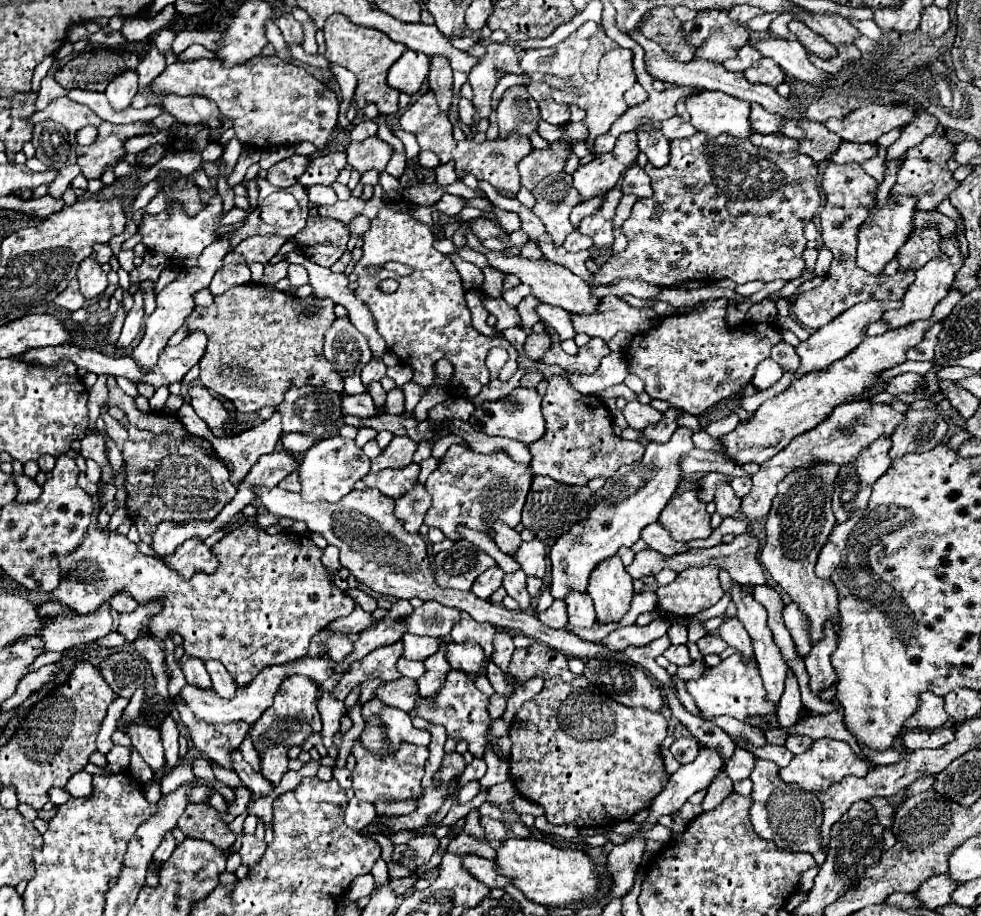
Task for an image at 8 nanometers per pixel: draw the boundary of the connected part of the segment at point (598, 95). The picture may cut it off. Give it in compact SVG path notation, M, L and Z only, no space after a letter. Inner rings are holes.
M593 21L583 23L565 41L551 49L525 51L521 59L521 69L527 77L531 77L531 81L541 79L543 83L547 83L557 103L575 103L587 113L585 123L589 127L589 139L585 145L589 151L595 137L607 133L613 121L629 109L623 95L637 81L633 69L633 53L611 41L605 35L605 29ZM545 57L551 57L551 61L545 61Z

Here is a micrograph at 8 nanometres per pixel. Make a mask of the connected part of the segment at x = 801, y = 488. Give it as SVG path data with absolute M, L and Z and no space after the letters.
M815 465L815 469L791 473L785 477L783 483L779 483L779 493L767 515L767 537L761 551L763 567L807 617L811 643L823 639L823 625L827 621L831 621L835 629L839 629L841 625L835 587L829 581L819 581L813 573L819 549L823 547L823 541L827 541L835 525L835 515L831 511L831 489L835 483L835 473L839 473L839 465Z

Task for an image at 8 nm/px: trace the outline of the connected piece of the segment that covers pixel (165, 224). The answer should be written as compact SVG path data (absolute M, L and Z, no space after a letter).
M201 189L201 197L207 201L207 207L197 213L195 217L187 217L181 209L179 203L173 205L173 215L167 213L159 213L159 215L145 215L143 217L143 227L139 229L139 233L143 235L143 245L155 253L163 253L167 255L171 261L181 259L183 265L193 265L197 261L197 257L201 255L201 251L211 245L213 241L217 241L215 237L215 229L219 227L219 219L223 217L223 209L221 209L221 197L209 197L203 189Z

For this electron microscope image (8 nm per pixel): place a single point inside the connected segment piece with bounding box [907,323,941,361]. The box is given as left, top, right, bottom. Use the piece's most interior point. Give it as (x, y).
(924, 351)

